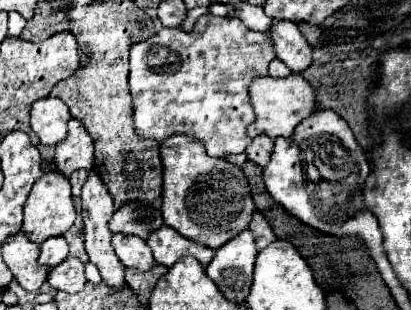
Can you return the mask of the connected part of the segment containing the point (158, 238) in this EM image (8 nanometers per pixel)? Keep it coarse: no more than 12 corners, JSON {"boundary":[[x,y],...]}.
{"boundary":[[167,226],[147,244],[155,262],[171,268],[181,256],[195,256],[207,266],[215,254]]}

